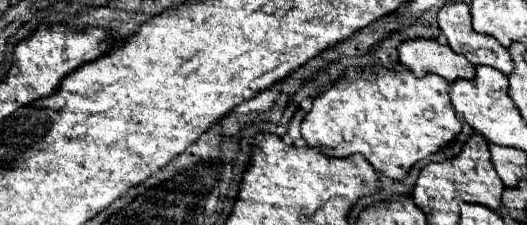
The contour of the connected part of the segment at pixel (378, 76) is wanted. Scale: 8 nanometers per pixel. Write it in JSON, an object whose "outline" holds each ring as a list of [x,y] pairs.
{"outline":[[[346,70],[346,76],[340,82],[314,98],[312,110],[302,122],[302,138],[308,142],[310,148],[318,148],[326,156],[346,158],[352,154],[362,154],[380,174],[402,182],[416,162],[428,158],[430,154],[438,154],[448,142],[452,142],[460,134],[462,122],[458,120],[454,106],[450,104],[448,92],[450,84],[434,74],[416,78],[408,70]]]}

